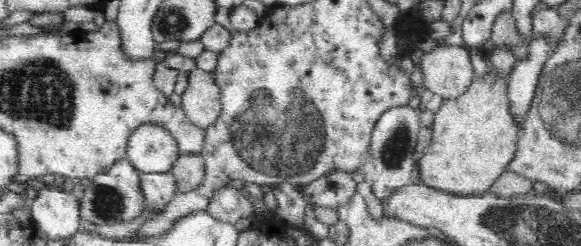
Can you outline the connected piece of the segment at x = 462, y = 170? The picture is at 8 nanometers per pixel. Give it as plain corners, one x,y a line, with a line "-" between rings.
491,60
486,64
487,71
483,75
473,73
465,91
454,98
444,98
434,113
431,141
425,155
419,159
421,174
429,187
464,195
481,195
490,189
513,159
524,117
513,112
509,92
512,70
499,68

